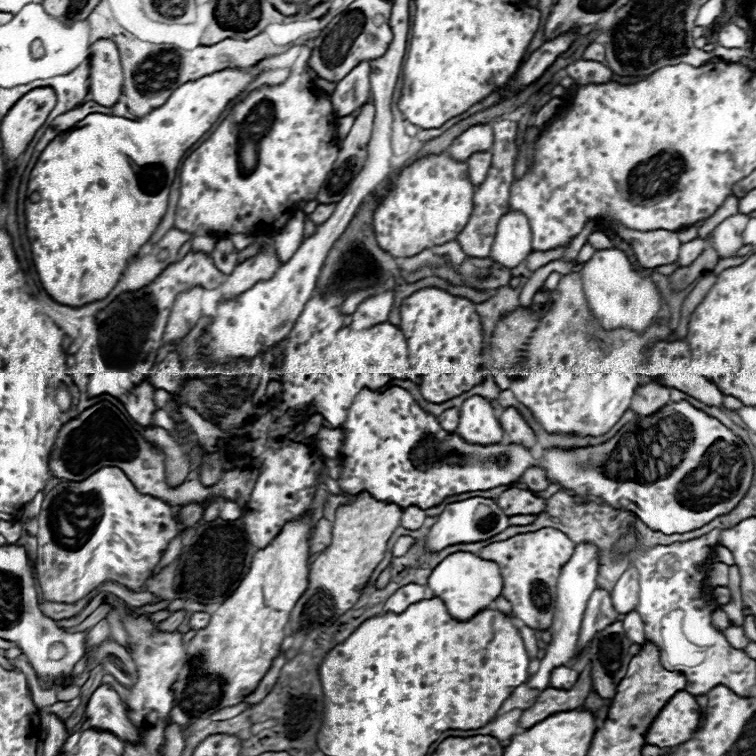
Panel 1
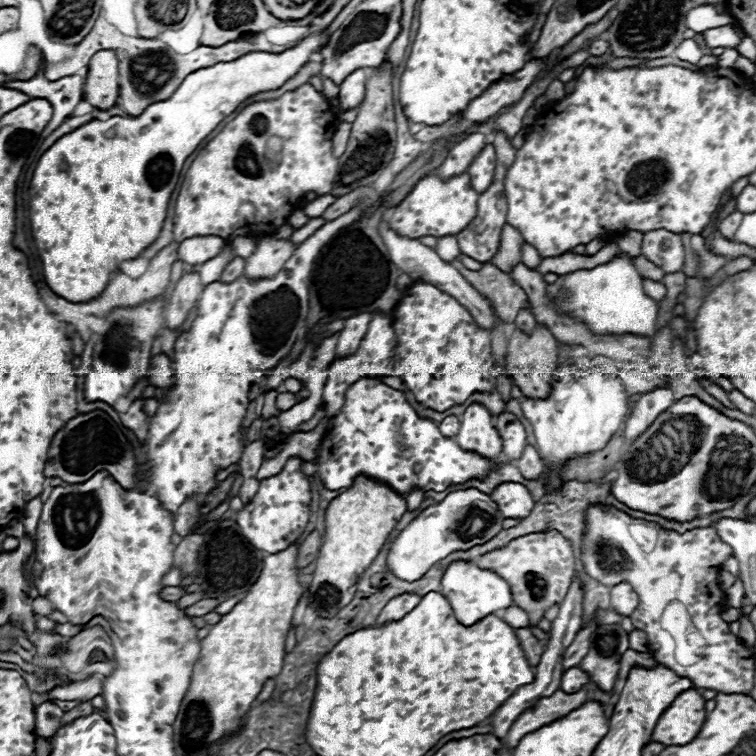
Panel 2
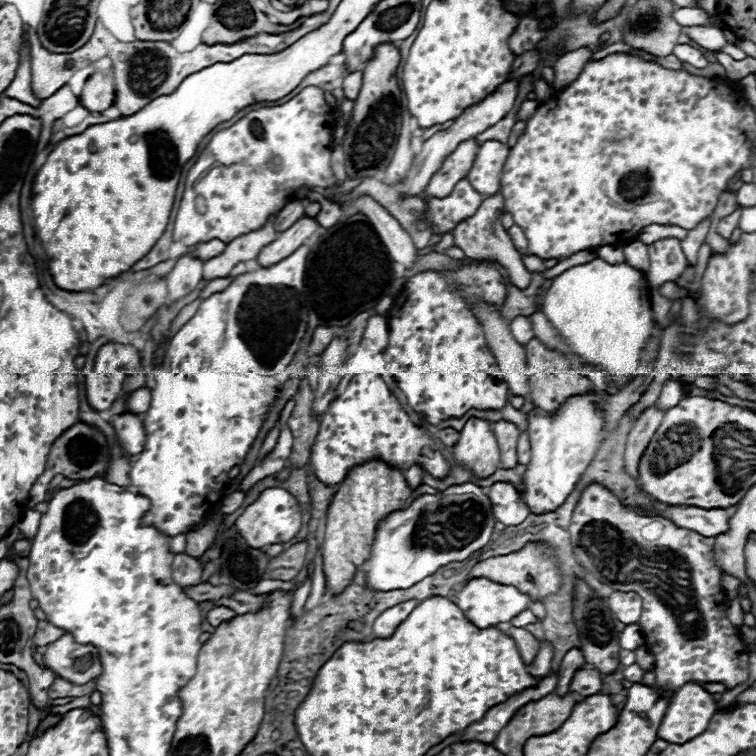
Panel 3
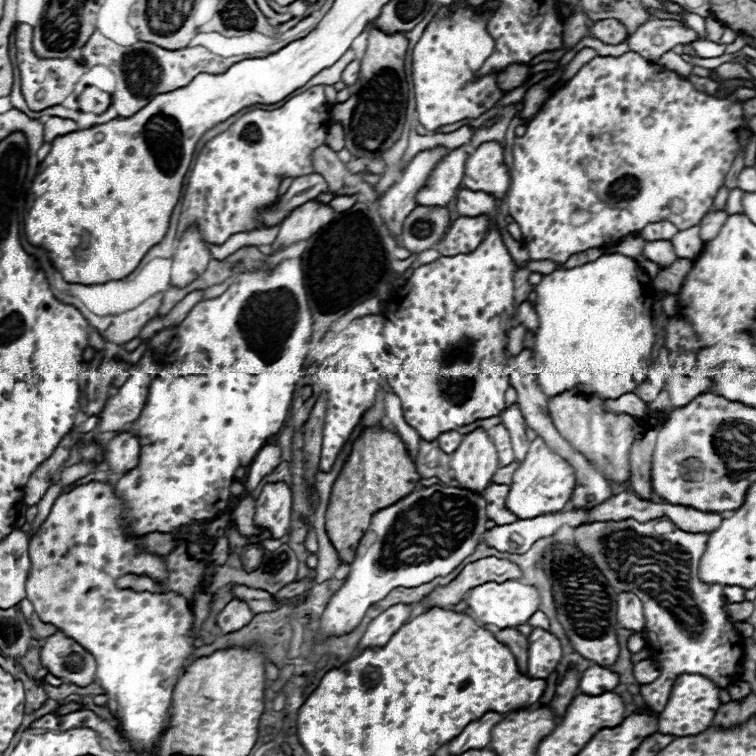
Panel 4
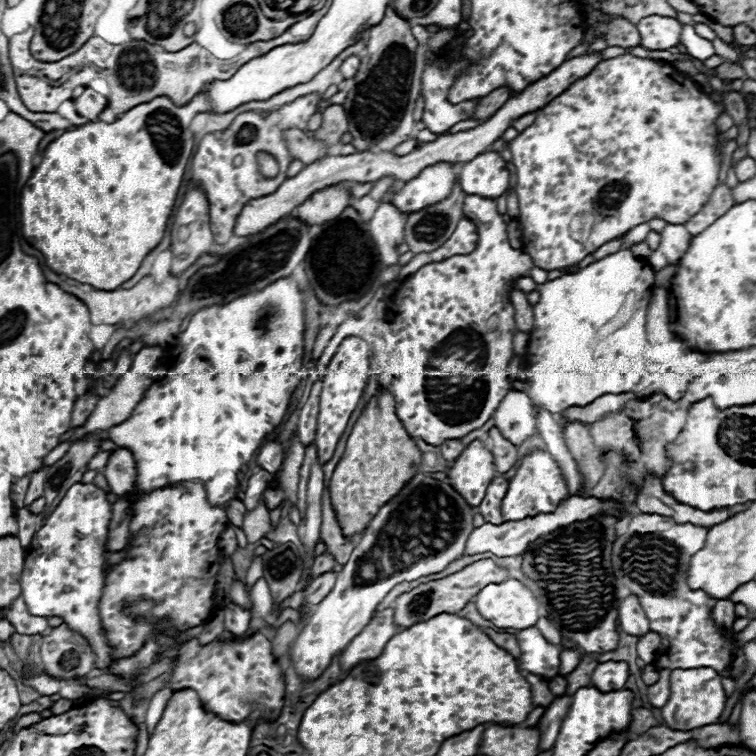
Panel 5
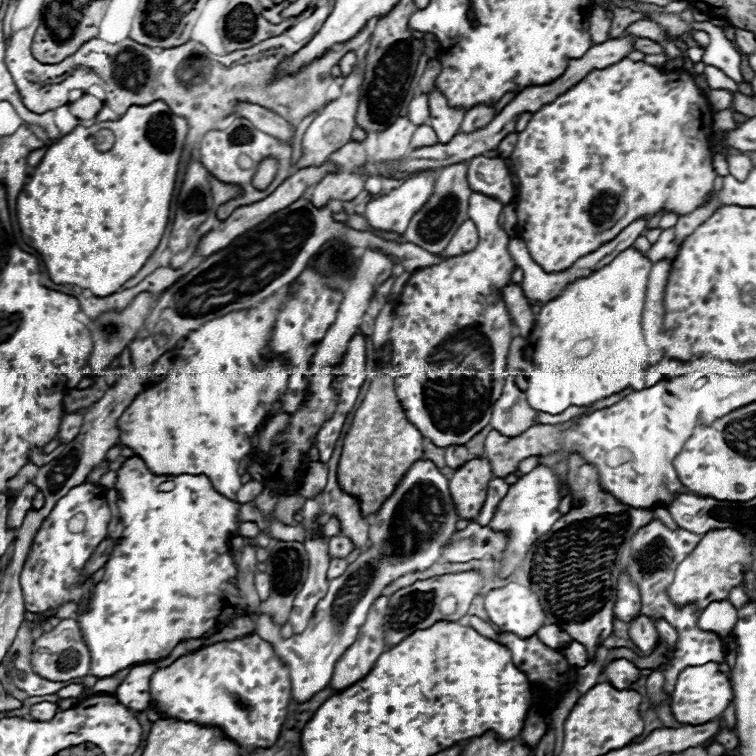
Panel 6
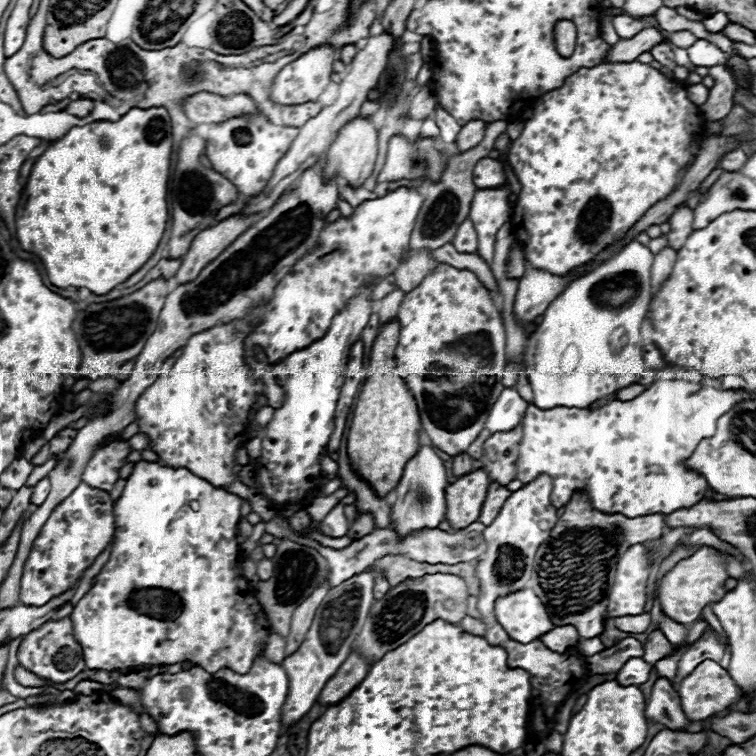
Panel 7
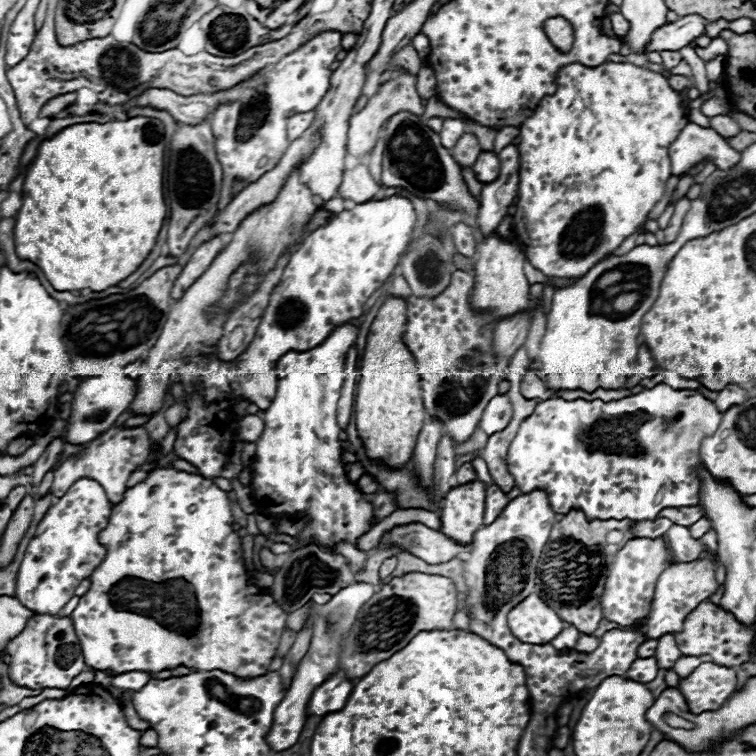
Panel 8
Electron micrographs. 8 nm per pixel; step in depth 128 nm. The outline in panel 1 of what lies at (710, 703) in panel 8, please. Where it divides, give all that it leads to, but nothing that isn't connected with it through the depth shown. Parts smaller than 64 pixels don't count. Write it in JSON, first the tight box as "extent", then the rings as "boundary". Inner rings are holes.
{"extent":[646,690,700,748],"boundary":[[[686,690],[676,692],[672,700],[660,710],[650,730],[646,732],[646,744],[658,748],[672,748],[692,738],[700,724],[700,706]]]}

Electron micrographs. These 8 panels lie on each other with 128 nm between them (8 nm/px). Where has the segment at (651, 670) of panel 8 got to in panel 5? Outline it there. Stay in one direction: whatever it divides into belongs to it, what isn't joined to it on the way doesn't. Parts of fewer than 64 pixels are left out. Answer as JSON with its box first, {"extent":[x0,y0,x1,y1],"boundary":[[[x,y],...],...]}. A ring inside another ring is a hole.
{"extent":[592,662,630,692],"boundary":[[[602,662],[592,672],[592,686],[596,686],[602,692],[622,690],[626,680],[630,676],[630,668],[626,662]]]}

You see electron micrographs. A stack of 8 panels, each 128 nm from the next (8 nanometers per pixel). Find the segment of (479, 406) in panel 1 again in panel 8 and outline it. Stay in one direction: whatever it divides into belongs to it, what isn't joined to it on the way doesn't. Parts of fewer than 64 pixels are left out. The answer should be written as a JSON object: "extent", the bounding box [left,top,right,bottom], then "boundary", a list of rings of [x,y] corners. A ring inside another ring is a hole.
{"extent":[440,480,484,544],"boundary":[[[480,480],[452,488],[440,508],[440,530],[458,544],[470,544],[472,534],[482,526],[484,490]]]}

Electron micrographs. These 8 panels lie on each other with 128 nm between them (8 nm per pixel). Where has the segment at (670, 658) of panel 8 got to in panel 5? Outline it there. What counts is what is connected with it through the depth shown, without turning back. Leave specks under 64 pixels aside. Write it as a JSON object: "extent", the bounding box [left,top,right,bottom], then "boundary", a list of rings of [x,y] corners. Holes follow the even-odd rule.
{"extent":[618,596,650,636],"boundary":[[[628,596],[622,600],[620,608],[618,608],[618,622],[620,628],[630,634],[630,636],[644,636],[650,632],[648,628],[648,618],[640,606],[640,600],[636,596]]]}

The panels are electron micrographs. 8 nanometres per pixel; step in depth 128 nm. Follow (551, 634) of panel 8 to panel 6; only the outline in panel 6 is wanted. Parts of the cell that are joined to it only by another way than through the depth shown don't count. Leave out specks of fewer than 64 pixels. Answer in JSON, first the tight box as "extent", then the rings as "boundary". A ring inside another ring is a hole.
{"extent":[484,582,546,638],"boundary":[[[514,582],[490,590],[484,596],[484,608],[502,632],[512,632],[520,638],[534,636],[546,624],[546,614],[538,596],[530,588]]]}

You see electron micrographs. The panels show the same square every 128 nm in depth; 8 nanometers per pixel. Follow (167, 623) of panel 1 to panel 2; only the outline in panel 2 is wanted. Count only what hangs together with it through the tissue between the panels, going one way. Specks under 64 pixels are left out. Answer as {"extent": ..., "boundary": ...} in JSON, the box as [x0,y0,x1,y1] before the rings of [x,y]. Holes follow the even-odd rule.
{"extent":[186,598,220,616],"boundary":[[[204,598],[204,600],[196,602],[194,606],[188,606],[188,608],[186,608],[186,614],[188,614],[188,616],[204,616],[204,614],[212,612],[218,604],[220,604],[220,600],[214,600],[214,598]]]}

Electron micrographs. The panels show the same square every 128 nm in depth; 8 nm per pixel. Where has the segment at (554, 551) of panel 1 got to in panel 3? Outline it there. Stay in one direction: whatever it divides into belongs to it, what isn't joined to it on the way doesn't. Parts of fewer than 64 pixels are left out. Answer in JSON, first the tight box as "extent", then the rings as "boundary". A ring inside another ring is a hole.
{"extent":[468,544,560,600],"boundary":[[[528,544],[520,552],[512,552],[508,556],[492,556],[482,562],[476,562],[468,572],[468,578],[488,578],[500,584],[512,584],[520,588],[520,592],[532,596],[534,600],[542,600],[548,594],[554,594],[560,586],[560,576],[556,570],[556,560],[550,550],[540,544]]]}

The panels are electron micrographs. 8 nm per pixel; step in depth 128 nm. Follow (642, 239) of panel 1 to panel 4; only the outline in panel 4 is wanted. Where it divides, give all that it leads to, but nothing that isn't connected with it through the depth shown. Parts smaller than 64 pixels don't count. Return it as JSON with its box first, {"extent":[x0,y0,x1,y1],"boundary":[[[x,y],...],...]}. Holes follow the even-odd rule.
{"extent":[644,240,676,268],"boundary":[[[654,240],[654,242],[646,242],[644,246],[644,256],[656,264],[660,264],[660,268],[670,266],[676,260],[676,254],[672,250],[672,244],[668,240]]]}

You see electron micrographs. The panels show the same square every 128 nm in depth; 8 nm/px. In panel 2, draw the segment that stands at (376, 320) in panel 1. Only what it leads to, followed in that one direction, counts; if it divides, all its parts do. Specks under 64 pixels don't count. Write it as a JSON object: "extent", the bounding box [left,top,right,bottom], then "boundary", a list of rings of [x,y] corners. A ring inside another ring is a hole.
{"extent":[336,312,372,358],"boundary":[[[362,312],[362,314],[356,314],[356,316],[346,320],[346,324],[344,324],[344,328],[340,330],[340,336],[338,336],[336,358],[342,358],[342,356],[348,356],[348,354],[356,352],[362,336],[368,330],[370,320],[372,320],[370,312]]]}

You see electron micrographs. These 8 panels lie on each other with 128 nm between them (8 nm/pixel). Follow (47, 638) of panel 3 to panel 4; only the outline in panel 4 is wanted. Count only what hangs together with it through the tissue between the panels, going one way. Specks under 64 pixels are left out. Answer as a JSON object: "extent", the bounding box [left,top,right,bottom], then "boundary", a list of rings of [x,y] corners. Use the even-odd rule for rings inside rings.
{"extent":[32,614,58,638],"boundary":[[[34,614],[32,616],[32,632],[34,632],[34,638],[48,638],[48,636],[52,636],[54,632],[56,632],[58,628],[54,626],[54,624],[46,624],[46,622],[42,622],[42,620],[38,620],[38,616]]]}

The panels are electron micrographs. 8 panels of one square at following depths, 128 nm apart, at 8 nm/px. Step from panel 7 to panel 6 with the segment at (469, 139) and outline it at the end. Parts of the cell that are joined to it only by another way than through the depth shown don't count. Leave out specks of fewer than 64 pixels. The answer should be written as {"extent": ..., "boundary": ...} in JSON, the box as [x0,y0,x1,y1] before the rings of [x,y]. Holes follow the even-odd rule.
{"extent":[462,106,494,132],"boundary":[[[474,106],[472,110],[468,110],[464,114],[464,122],[462,122],[462,132],[474,132],[476,128],[484,128],[484,124],[490,124],[490,120],[494,118],[494,108],[490,106]]]}

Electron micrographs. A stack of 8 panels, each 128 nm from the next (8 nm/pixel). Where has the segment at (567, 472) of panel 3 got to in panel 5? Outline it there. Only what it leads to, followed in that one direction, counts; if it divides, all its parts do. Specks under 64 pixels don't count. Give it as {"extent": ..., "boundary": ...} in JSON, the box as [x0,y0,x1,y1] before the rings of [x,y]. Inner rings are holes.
{"extent":[502,450,568,520],"boundary":[[[536,450],[522,460],[516,476],[510,480],[510,488],[502,500],[504,520],[524,520],[528,516],[538,516],[540,512],[554,512],[566,496],[568,488],[558,464],[552,460],[552,456],[548,456],[548,452]]]}

